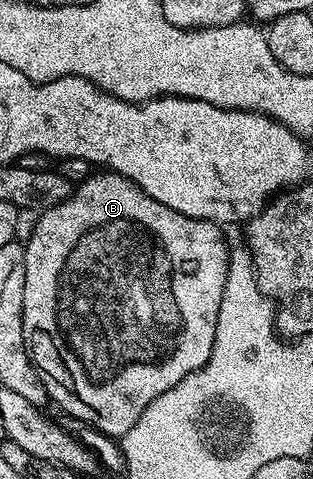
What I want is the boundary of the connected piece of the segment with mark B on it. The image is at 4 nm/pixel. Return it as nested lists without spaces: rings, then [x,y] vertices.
[[[99,170],[88,176],[81,186],[72,191],[71,197],[44,211],[41,218],[36,219],[33,238],[25,241],[27,294],[23,339],[27,341],[33,363],[43,378],[48,397],[53,404],[55,400],[60,413],[83,420],[106,436],[121,438],[131,429],[133,422],[137,422],[153,398],[165,394],[165,390],[181,382],[181,378],[209,362],[217,314],[221,310],[221,294],[225,294],[229,243],[223,237],[223,232],[224,229],[218,224],[189,218],[185,214],[177,214],[177,210],[169,210],[169,206],[161,206],[161,202],[149,198],[145,190],[134,187],[129,178],[110,170]]]

